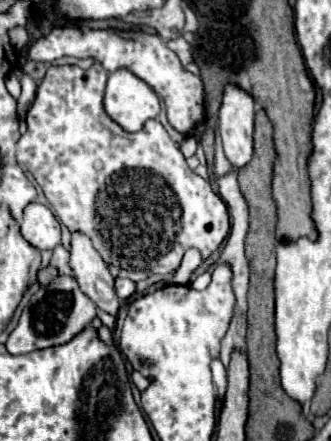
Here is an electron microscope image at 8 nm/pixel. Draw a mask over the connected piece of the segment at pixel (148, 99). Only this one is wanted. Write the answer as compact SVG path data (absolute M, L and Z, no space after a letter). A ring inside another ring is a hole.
M116 70L108 76L108 84L104 90L104 112L126 132L138 132L148 120L160 114L160 100L154 94L154 90L146 86L146 82L134 78L134 74L130 74L128 70Z

